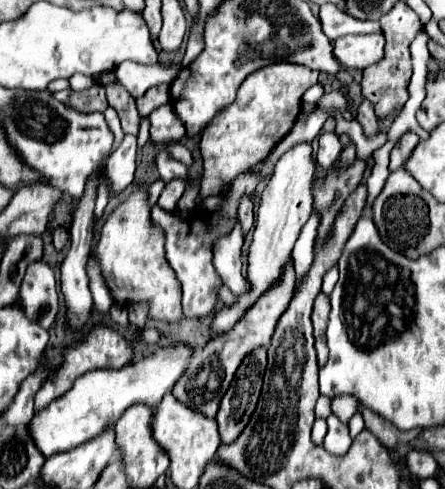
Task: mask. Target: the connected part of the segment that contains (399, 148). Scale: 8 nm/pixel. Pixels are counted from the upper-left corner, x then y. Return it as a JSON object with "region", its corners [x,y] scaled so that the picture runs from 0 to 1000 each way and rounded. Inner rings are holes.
{"region":[[[906,272],[901,284],[892,288],[892,297],[879,309],[879,337],[874,337],[874,346],[879,350],[897,346],[915,329],[915,321],[924,317],[924,309],[933,305],[937,292],[942,292],[942,280],[933,272]]]}

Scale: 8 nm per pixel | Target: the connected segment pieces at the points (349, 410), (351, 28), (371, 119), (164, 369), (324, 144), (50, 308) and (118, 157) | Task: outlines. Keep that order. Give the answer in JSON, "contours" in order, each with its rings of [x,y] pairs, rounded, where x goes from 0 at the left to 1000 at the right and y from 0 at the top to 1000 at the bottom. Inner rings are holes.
{"contours":[[[[762,808],[744,820],[744,840],[748,840],[748,849],[762,853],[762,861],[780,865],[789,857],[789,849],[802,840],[802,820],[798,820],[798,812],[789,816],[784,808]]],[[[726,10],[717,14],[717,39],[726,47],[730,72],[753,84],[771,72],[802,72],[802,67],[847,67],[856,63],[852,43],[807,43],[780,31],[757,10]]],[[[816,202],[816,207],[811,207],[811,215],[807,215],[807,223],[802,223],[802,239],[798,239],[798,243],[811,252],[811,260],[816,260],[816,268],[820,268],[820,276],[825,276],[825,280],[847,276],[847,239],[843,239],[843,231],[838,231],[834,207],[825,207],[825,202]]],[[[402,701],[398,710],[366,714],[357,710],[348,726],[290,742],[276,755],[222,755],[200,759],[196,767],[182,767],[160,800],[124,816],[124,824],[110,824],[106,836],[83,840],[65,861],[65,890],[97,926],[97,935],[115,935],[124,926],[155,922],[213,890],[222,890],[240,869],[258,865],[276,840],[303,824],[326,824],[339,832],[353,832],[366,808],[398,783],[398,775],[411,767],[429,734],[429,714],[420,706]]],[[[726,272],[717,276],[717,305],[708,317],[708,329],[721,346],[744,346],[757,333],[757,321],[766,313],[766,292],[753,272]]],[[[79,534],[61,546],[43,607],[61,652],[83,656],[101,673],[119,665],[133,632],[133,611],[119,554],[101,534]]],[[[281,276],[272,301],[249,317],[240,329],[240,378],[249,382],[249,403],[272,399],[285,378],[299,370],[303,354],[303,305],[308,305],[308,280]]]]}

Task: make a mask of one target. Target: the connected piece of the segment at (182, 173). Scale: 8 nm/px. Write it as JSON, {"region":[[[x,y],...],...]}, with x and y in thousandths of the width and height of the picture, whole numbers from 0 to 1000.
{"region":[[[353,309],[353,317],[348,317],[348,333],[353,333],[357,358],[362,358],[362,366],[366,366],[371,374],[380,374],[389,362],[416,362],[416,370],[425,366],[425,358],[420,358],[420,342],[416,342],[407,329],[389,325],[375,309]]]}

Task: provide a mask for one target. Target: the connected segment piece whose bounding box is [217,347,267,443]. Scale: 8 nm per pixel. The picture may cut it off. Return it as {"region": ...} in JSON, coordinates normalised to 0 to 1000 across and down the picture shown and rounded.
{"region":[[[578,710],[573,718],[564,718],[537,746],[533,763],[528,763],[528,775],[519,779],[519,791],[510,796],[506,812],[497,816],[497,832],[492,832],[492,845],[488,845],[488,865],[492,865],[492,890],[497,890],[497,902],[501,906],[524,906],[546,873],[555,869],[564,845],[573,840],[573,828],[578,828],[578,816],[587,808],[587,787],[591,787],[591,763],[596,763],[596,751],[600,751],[600,714],[596,710]]]}

